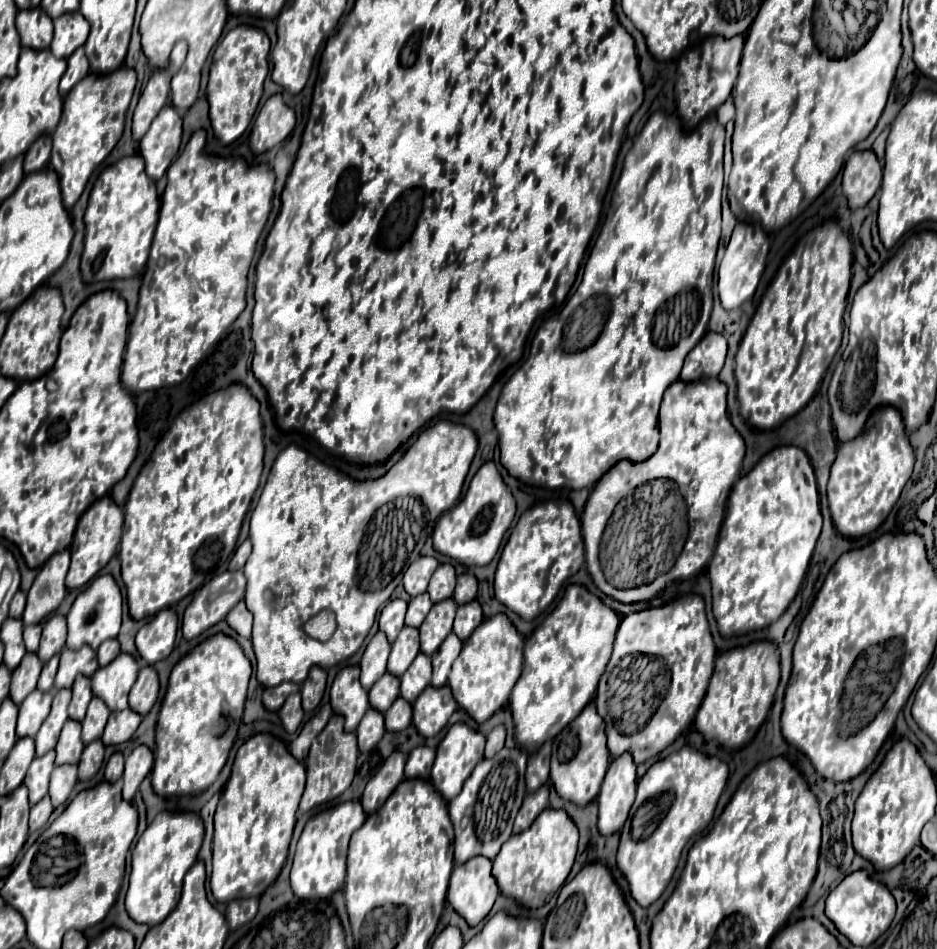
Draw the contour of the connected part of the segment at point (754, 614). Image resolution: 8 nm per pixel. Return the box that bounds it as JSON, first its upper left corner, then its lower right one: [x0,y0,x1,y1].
[707,446,821,636]

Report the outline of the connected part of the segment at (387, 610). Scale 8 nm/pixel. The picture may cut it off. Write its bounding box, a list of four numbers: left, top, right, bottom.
[379,600,407,642]

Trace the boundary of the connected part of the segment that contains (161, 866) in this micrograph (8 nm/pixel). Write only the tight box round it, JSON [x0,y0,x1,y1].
[125,812,203,926]

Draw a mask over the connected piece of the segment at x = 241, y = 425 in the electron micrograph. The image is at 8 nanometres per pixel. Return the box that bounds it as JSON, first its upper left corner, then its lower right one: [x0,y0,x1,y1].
[119,382,263,620]

